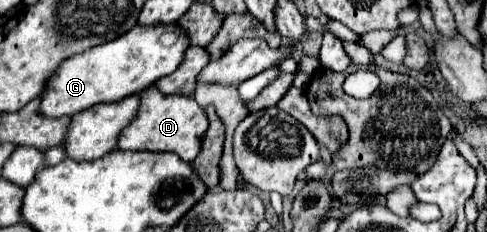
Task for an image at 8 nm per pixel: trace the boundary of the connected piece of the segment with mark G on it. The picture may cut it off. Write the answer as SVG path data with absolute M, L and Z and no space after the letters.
M136 25L128 33L100 47L92 47L80 55L66 59L52 79L46 83L46 91L40 99L40 115L44 117L72 117L98 103L116 103L130 97L156 79L166 77L178 69L188 49L188 37L178 25L156 25L140 27Z

